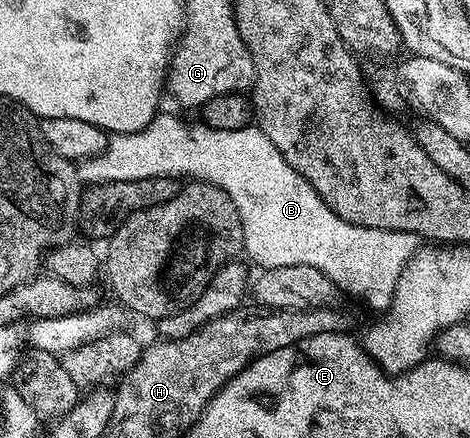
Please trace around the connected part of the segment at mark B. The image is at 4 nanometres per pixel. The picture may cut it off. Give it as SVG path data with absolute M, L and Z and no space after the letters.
M158 112L153 120L141 129L121 131L108 138L107 144L96 156L90 157L76 166L77 176L85 183L102 181L138 181L148 177L175 177L205 181L219 187L239 211L243 227L244 256L254 266L262 270L277 267L290 267L303 264L315 267L333 282L338 290L350 293L353 297L365 299L371 308L384 311L389 308L395 295L395 283L403 275L403 267L412 259L419 248L416 233L407 231L383 231L371 227L359 227L347 223L325 200L309 186L307 179L300 177L283 159L283 155L267 139L260 127L250 123L235 131L213 129L207 124L188 125L173 113Z

